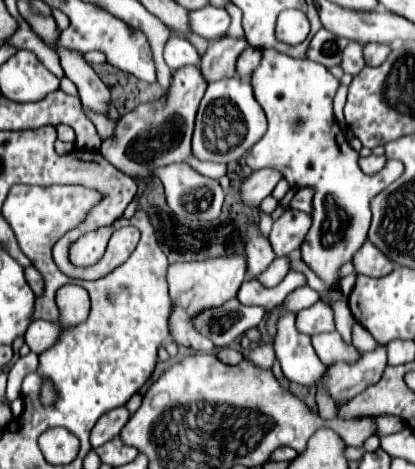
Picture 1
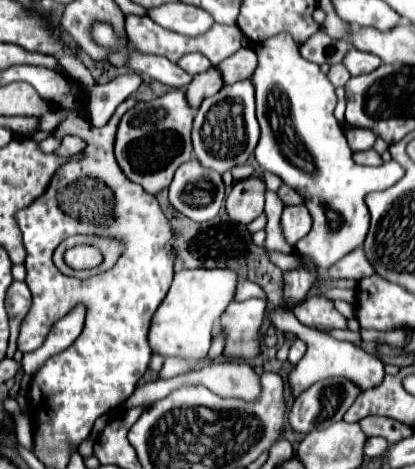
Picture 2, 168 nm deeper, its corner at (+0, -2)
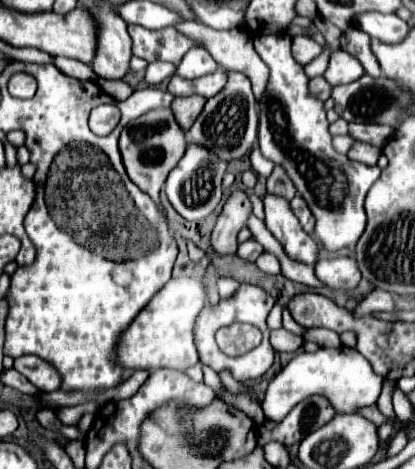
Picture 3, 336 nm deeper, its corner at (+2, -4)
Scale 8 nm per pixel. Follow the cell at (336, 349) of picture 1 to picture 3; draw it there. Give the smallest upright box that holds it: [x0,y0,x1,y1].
[262,347,374,421]

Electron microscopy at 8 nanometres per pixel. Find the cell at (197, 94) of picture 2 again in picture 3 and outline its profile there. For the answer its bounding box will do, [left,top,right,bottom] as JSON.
[172,97,206,133]

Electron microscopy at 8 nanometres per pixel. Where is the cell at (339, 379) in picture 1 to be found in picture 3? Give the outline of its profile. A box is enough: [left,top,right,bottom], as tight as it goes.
[257,397,336,447]

